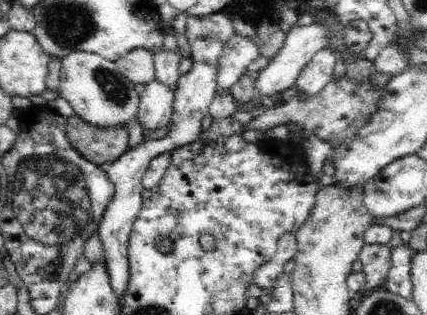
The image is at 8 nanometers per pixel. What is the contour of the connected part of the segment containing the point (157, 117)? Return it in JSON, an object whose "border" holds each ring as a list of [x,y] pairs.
{"border":[[[153,80],[147,82],[145,90],[140,93],[139,109],[136,120],[142,125],[143,134],[151,129],[166,126],[174,113],[175,90]]]}

